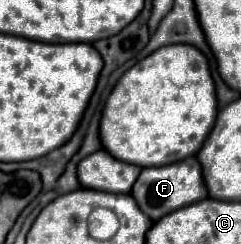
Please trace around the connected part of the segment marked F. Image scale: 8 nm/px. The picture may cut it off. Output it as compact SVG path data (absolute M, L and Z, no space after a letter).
M187 157L163 167L147 167L135 181L135 201L139 209L153 221L159 221L165 215L207 197L209 193L205 189L205 181L201 181L201 165L197 165L197 157Z

